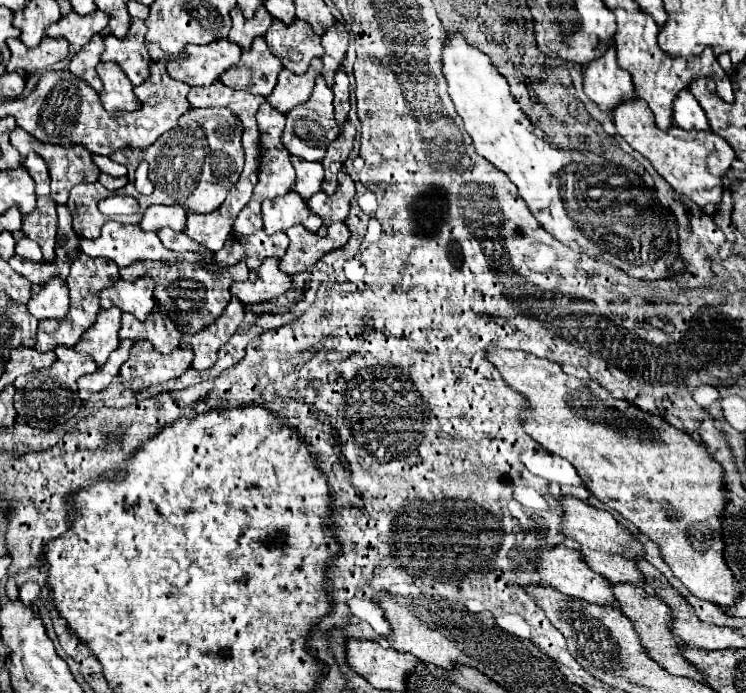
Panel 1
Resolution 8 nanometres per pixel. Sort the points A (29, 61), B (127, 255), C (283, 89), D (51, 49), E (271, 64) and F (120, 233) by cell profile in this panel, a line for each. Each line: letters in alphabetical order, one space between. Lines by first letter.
A D
B F
C
E

